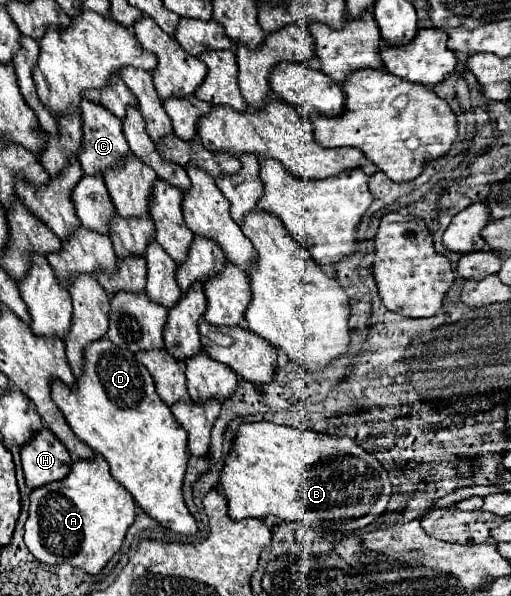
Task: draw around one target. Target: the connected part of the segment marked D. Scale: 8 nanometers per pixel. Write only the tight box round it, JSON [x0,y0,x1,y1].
[51,339,197,535]

